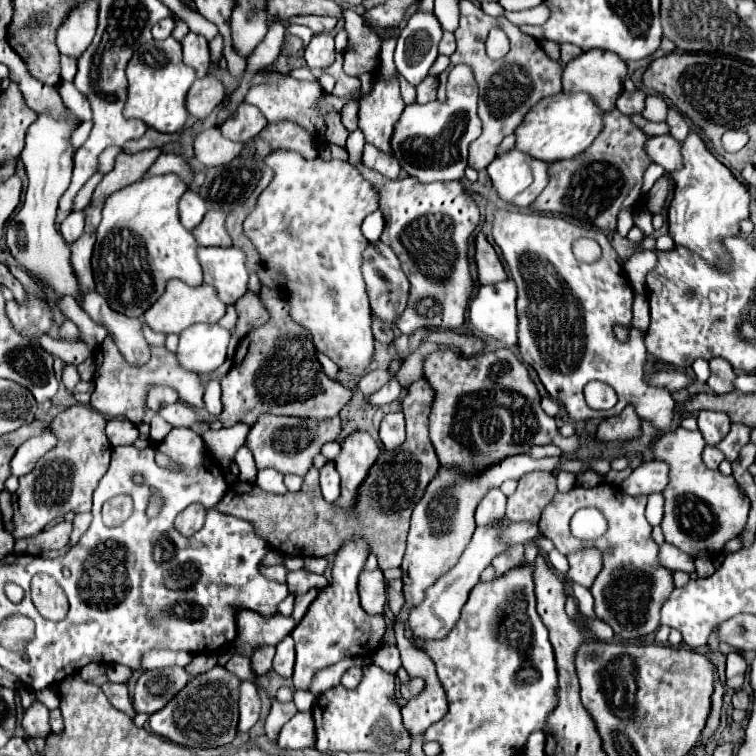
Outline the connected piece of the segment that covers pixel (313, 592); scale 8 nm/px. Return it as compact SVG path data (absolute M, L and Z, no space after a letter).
M310 589L306 595L298 595L296 597L296 603L294 603L294 613L292 613L292 617L296 619L296 621L300 621L302 617L304 617L304 613L308 611L308 607L310 607L310 603L318 597L318 593L320 593L320 589Z

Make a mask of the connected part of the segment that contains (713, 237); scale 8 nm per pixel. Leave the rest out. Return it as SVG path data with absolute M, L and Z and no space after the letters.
M690 131L688 137L680 143L684 165L668 177L674 181L674 197L668 205L668 233L676 245L684 245L698 255L704 255L708 261L728 263L728 253L722 249L724 237L738 235L738 223L748 219L752 197L726 165L722 165L704 145L696 131Z

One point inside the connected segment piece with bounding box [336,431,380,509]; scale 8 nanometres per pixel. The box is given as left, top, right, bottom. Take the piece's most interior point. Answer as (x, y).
(359, 450)

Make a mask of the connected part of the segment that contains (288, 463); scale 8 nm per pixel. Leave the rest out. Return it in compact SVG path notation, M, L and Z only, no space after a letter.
M262 415L258 423L250 429L246 437L246 447L252 451L258 469L272 467L284 475L286 473L304 475L310 469L314 455L320 453L320 447L328 441L338 439L338 433L340 433L338 417L332 417L330 421L310 421L298 417Z

